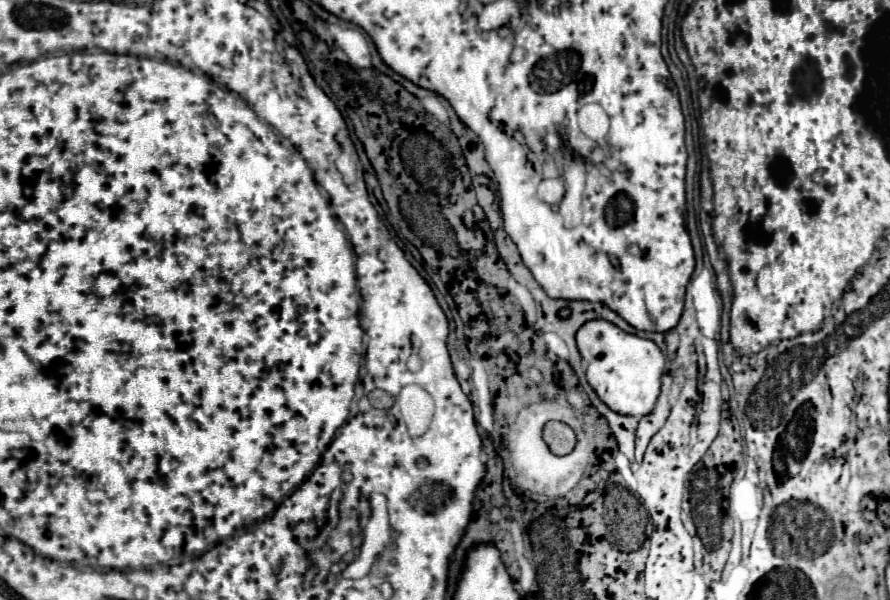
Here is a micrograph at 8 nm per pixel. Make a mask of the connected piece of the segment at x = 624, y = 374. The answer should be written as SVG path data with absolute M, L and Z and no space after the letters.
M596 318L584 322L576 332L576 344L586 366L588 384L596 390L598 398L618 414L642 418L652 412L660 394L660 376L664 372L666 358L662 350L648 338L628 334L616 324Z

